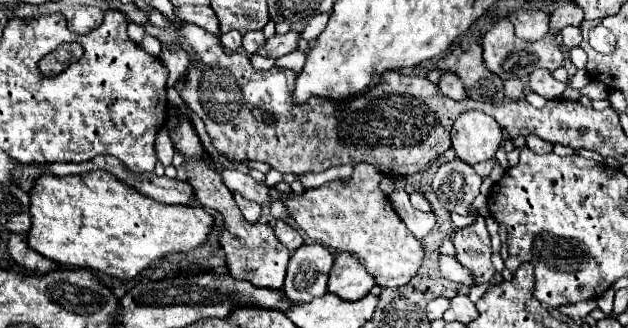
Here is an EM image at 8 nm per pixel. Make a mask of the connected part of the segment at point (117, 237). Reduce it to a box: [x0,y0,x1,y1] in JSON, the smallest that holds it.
[26,170,214,280]

